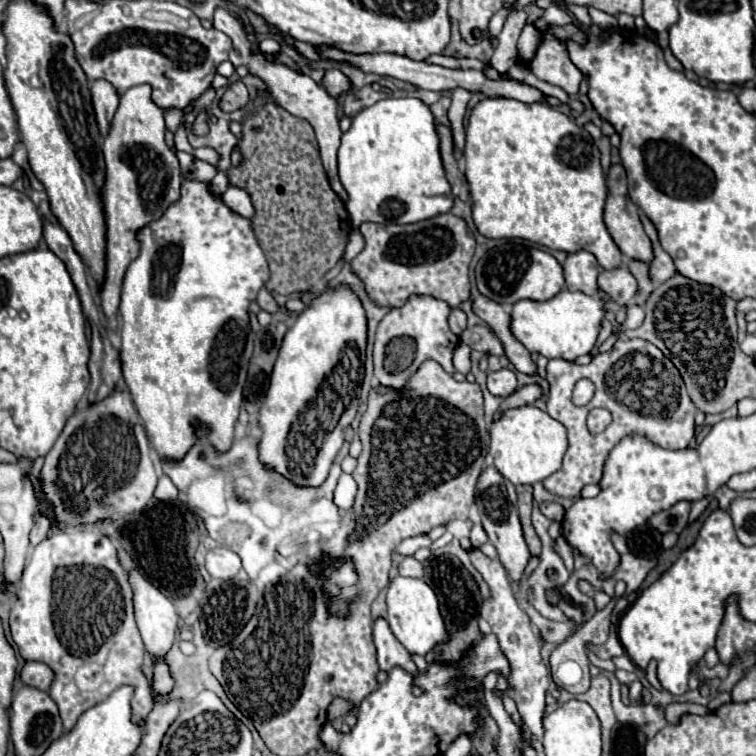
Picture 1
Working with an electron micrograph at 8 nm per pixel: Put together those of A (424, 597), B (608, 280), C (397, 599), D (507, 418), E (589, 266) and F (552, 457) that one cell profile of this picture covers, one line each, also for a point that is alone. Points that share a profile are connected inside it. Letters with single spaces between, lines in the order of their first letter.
A C
B
D F
E

